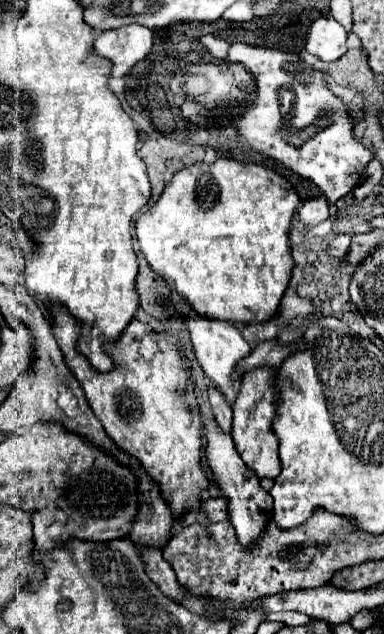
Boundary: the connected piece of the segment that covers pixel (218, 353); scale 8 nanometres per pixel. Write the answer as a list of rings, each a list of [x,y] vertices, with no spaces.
[[[186,318],[186,326],[192,336],[192,346],[196,350],[196,358],[204,372],[210,376],[212,384],[224,394],[228,404],[234,404],[238,390],[240,390],[240,380],[234,378],[234,370],[238,366],[238,360],[246,358],[250,354],[248,342],[242,338],[242,334],[234,328],[230,322],[218,322],[218,320],[202,320],[202,318]]]

